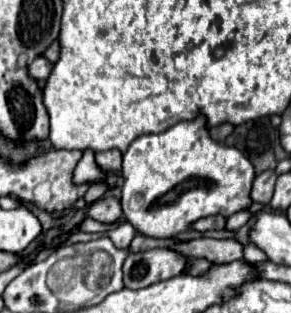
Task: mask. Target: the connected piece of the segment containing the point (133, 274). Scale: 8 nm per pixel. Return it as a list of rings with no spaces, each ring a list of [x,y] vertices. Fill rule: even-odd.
[[[153,248],[145,252],[129,252],[123,264],[125,274],[125,286],[127,288],[145,288],[149,284],[169,280],[173,276],[179,276],[185,266],[187,258],[183,254],[171,250],[171,248]]]

